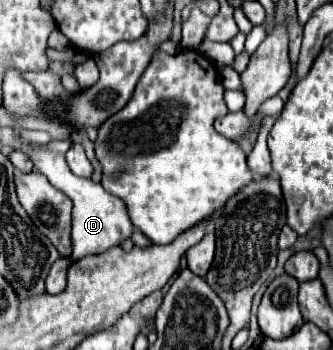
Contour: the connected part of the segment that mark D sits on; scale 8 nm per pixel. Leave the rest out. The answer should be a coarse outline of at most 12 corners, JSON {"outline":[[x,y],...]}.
{"outline":[[31,145],[29,159],[73,201],[71,259],[131,235],[125,203],[73,175],[63,153]]}

